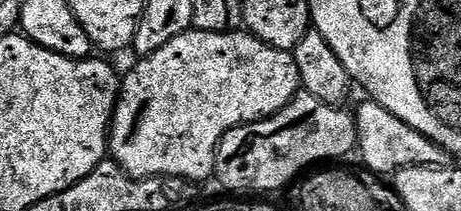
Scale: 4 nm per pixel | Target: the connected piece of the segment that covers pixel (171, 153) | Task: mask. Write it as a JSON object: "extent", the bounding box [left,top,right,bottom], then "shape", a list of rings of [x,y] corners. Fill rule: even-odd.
{"extent":[109,28,302,184],"shape":[[[190,28],[186,30],[184,34],[175,36],[175,40],[171,40],[171,44],[163,44],[163,48],[159,48],[159,52],[151,52],[150,54],[144,55],[144,57],[142,57],[138,62],[141,63],[139,63],[129,75],[124,75],[124,77],[121,78],[121,93],[117,99],[117,107],[113,113],[113,122],[109,125],[109,154],[111,155],[112,161],[118,162],[118,164],[120,164],[122,168],[125,169],[130,176],[132,176],[132,178],[170,178],[171,176],[179,176],[180,178],[186,178],[189,182],[195,182],[198,184],[204,183],[204,178],[212,179],[217,169],[217,146],[221,143],[223,136],[227,133],[227,131],[234,130],[237,126],[244,126],[247,122],[257,122],[260,118],[270,118],[272,114],[278,114],[279,111],[283,109],[283,107],[285,107],[286,104],[288,104],[288,102],[291,101],[291,99],[302,89],[299,68],[295,64],[295,60],[293,59],[293,55],[290,51],[280,50],[274,46],[269,46],[263,40],[256,38],[254,34],[248,32],[238,32],[236,30],[227,32],[226,34],[220,34],[219,32],[203,32],[202,30]]]}

